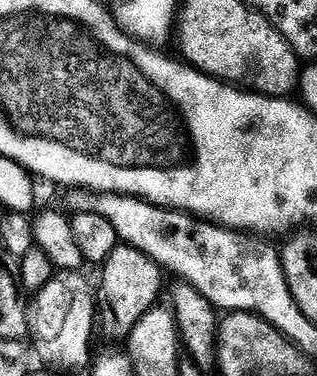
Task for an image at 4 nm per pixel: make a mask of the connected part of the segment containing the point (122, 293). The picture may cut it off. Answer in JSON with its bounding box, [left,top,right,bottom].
[96,246,163,334]

